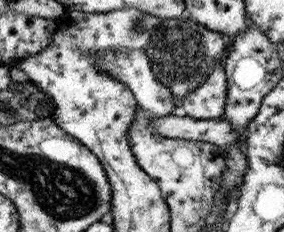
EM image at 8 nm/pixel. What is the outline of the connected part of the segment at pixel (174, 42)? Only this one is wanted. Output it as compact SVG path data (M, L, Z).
M179 16L163 19L161 28L152 38L153 46L143 50L150 57L152 73L159 82L163 82L171 91L174 104L180 109L180 102L195 90L197 85L207 80L212 70L216 68L227 52L227 40L219 34L200 25L189 16Z

